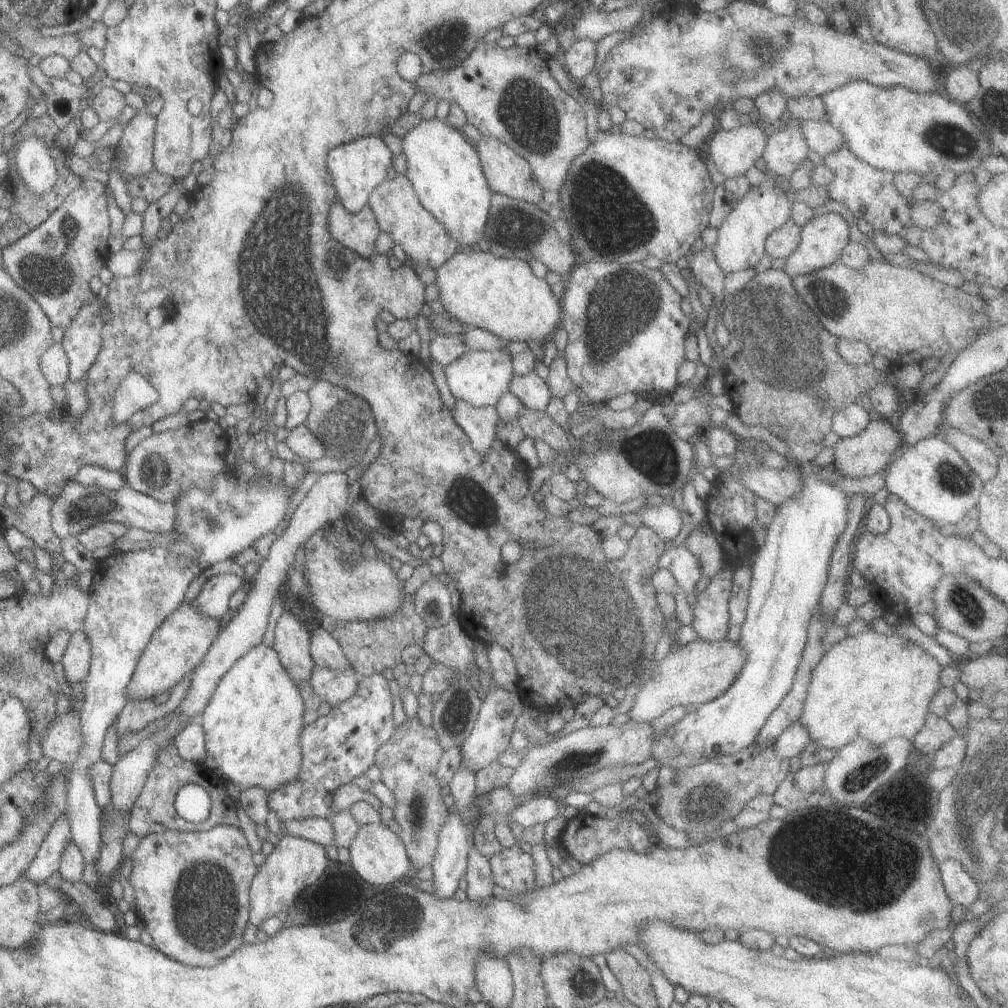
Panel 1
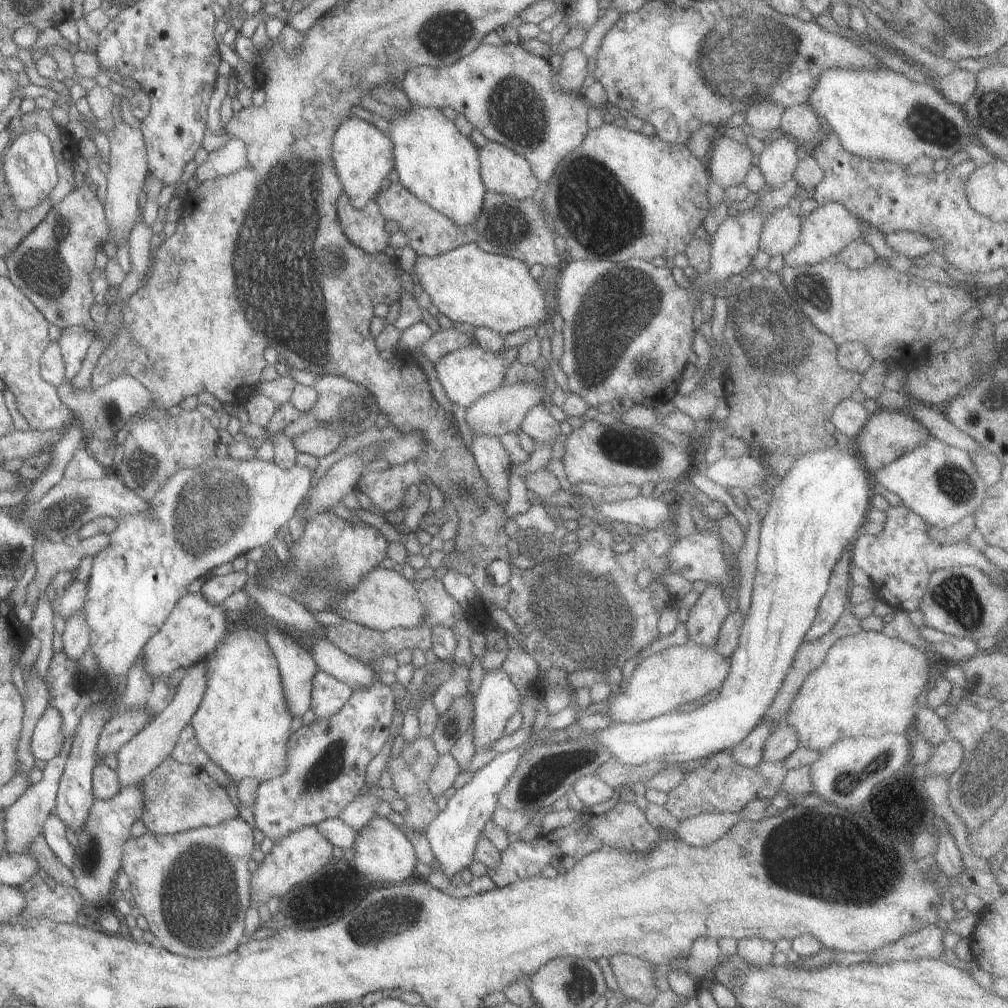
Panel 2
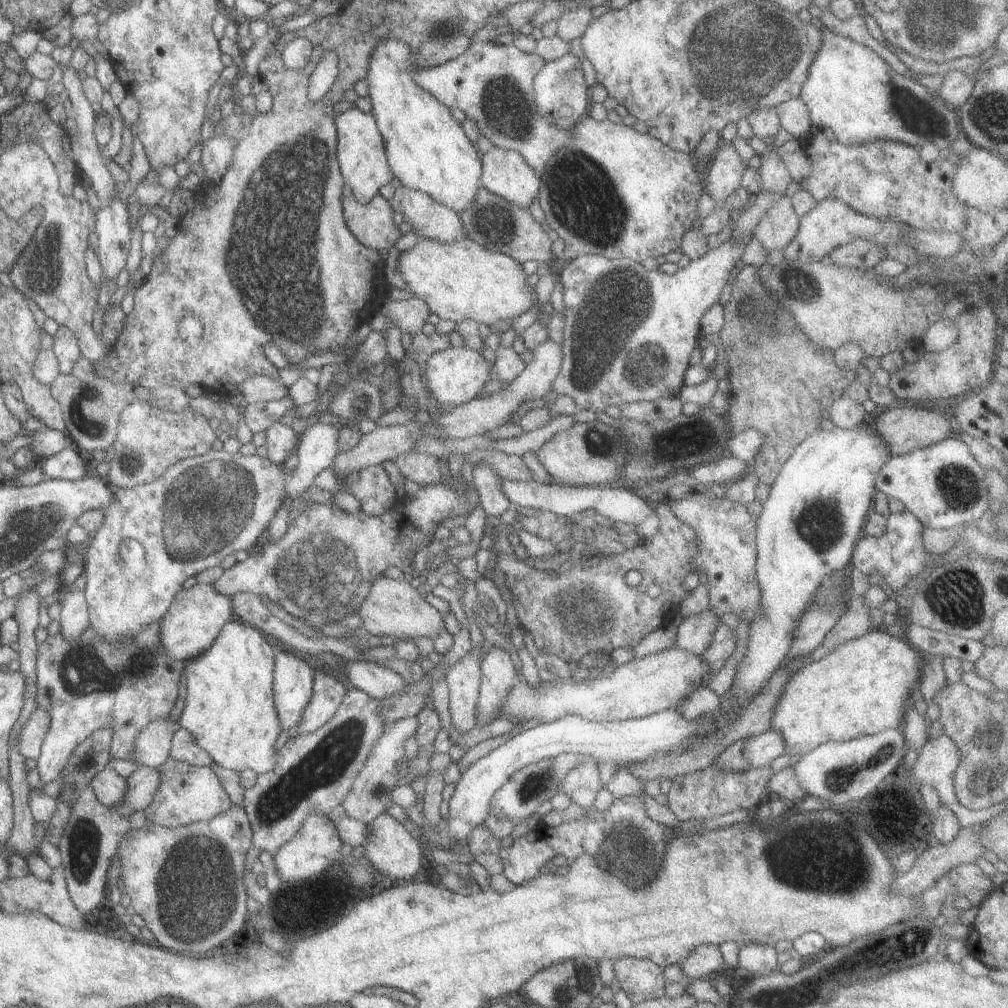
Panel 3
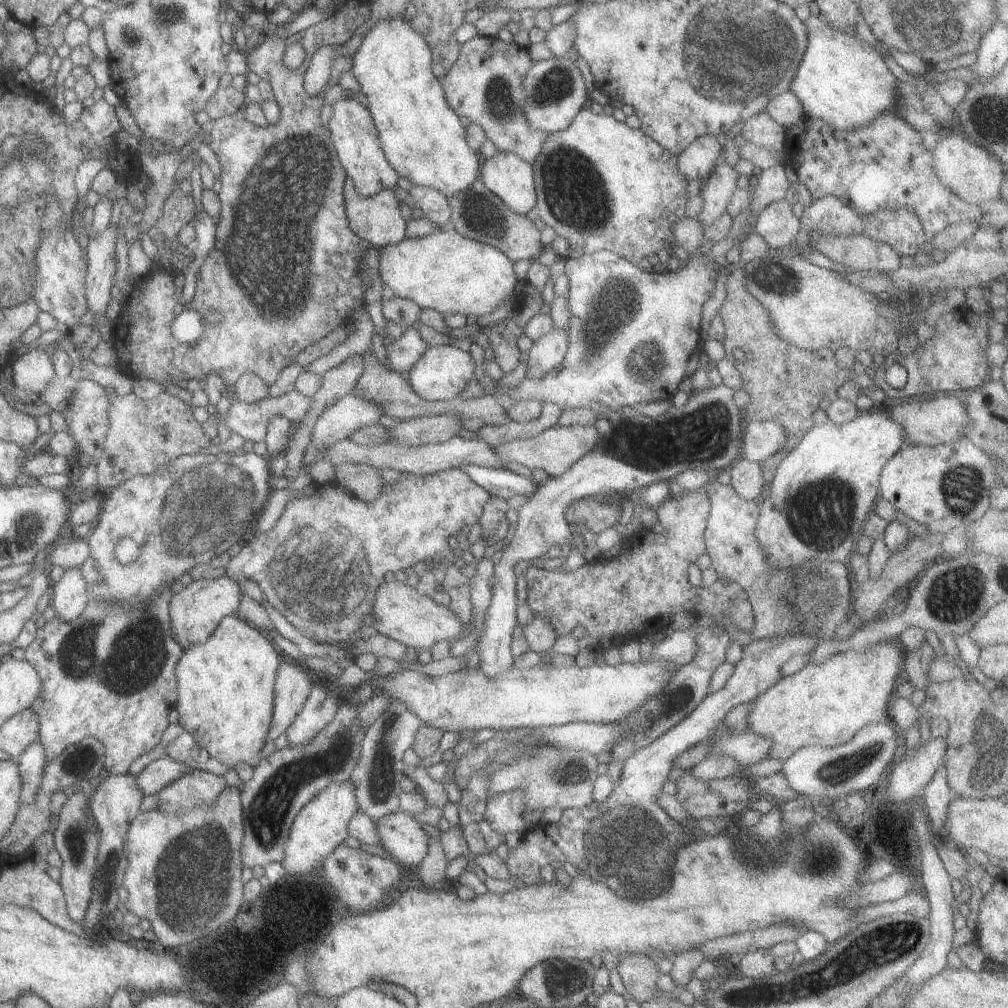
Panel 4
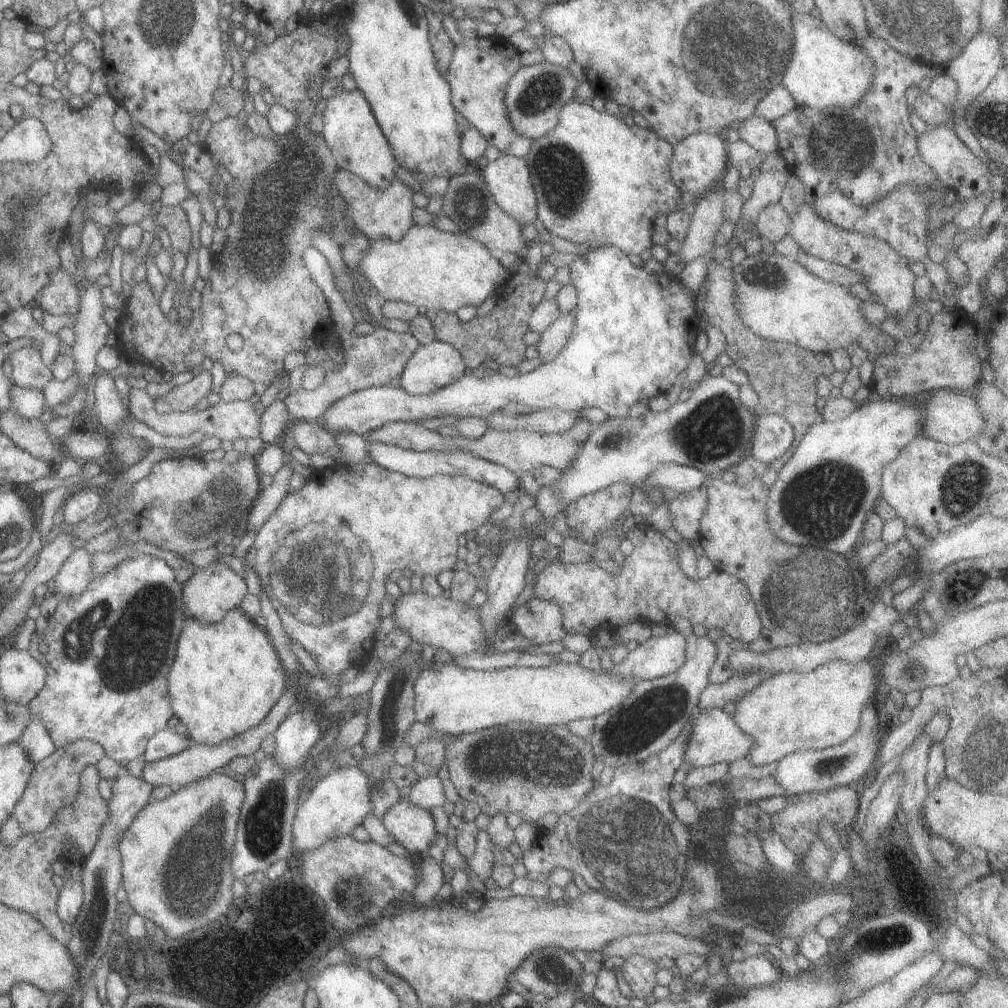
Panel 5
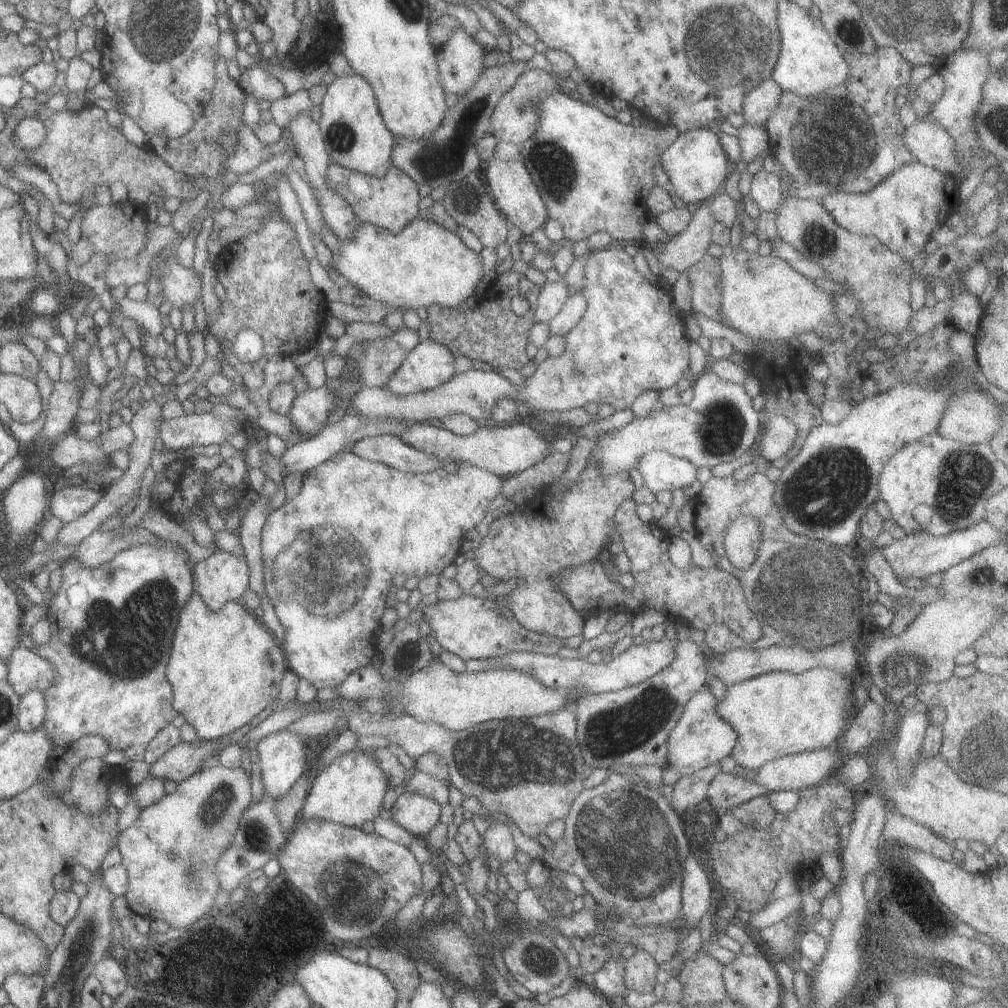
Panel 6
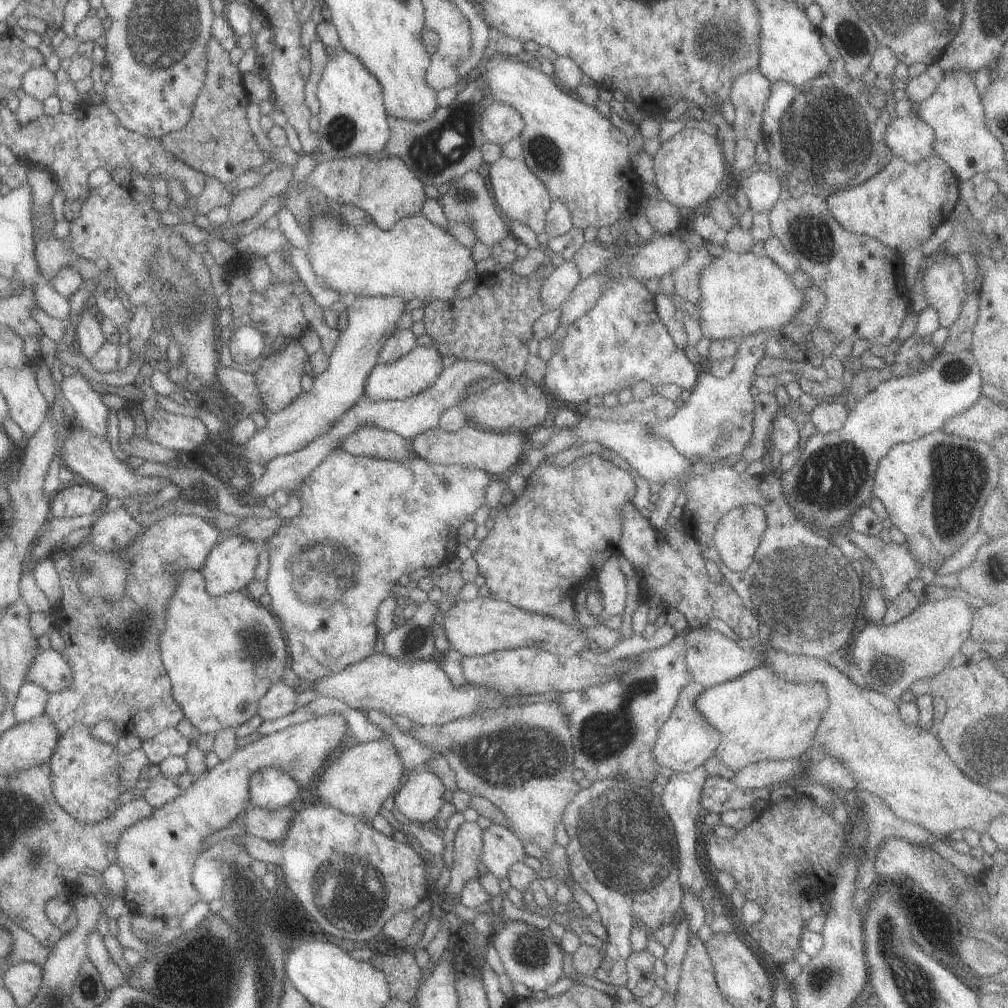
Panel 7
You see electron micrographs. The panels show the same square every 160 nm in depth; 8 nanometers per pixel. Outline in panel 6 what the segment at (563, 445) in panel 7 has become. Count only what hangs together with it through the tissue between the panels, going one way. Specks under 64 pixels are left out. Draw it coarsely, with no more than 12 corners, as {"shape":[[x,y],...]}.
{"shape":[[647,451],[634,477],[654,493],[688,487],[697,467]]}

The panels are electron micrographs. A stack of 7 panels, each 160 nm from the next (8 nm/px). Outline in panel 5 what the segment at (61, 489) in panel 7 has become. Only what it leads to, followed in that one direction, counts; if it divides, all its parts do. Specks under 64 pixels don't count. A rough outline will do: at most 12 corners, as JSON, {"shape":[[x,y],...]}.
{"shape":[[89,487],[63,502],[62,520],[78,526],[98,509],[102,498]]}

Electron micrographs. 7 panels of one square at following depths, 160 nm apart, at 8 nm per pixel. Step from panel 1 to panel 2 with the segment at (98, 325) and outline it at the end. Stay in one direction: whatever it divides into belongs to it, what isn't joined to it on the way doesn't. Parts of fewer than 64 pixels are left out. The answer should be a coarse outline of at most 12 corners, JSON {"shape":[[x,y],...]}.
{"shape":[[83,325],[60,332],[56,343],[69,382],[79,370],[95,332]]}

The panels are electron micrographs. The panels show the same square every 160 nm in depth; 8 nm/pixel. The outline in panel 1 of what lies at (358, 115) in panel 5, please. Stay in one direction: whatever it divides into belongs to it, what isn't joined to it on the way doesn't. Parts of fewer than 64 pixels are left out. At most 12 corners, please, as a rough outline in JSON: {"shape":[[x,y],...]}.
{"shape":[[379,136],[326,154],[335,200],[359,212],[386,178],[391,153]]}

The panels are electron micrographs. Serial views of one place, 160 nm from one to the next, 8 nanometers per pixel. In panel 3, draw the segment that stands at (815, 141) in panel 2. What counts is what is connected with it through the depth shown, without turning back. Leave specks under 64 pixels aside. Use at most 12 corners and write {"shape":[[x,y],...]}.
{"shape":[[798,96],[775,106],[780,128],[797,140],[812,126]]}

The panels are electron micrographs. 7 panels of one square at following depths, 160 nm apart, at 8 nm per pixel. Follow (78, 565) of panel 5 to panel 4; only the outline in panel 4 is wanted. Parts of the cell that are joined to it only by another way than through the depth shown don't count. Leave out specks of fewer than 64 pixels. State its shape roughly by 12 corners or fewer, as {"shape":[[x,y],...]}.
{"shape":[[79,566],[50,584],[50,606],[61,622],[74,620],[87,603]]}

